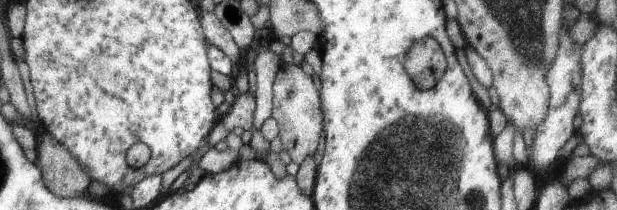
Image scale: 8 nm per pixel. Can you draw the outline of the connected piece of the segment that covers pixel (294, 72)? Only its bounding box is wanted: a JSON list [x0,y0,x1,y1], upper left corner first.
[271,63,322,164]

